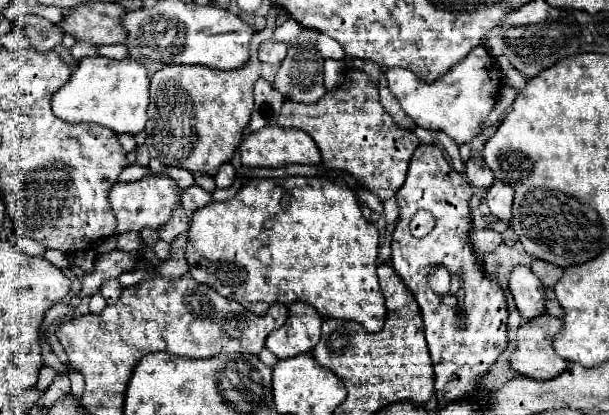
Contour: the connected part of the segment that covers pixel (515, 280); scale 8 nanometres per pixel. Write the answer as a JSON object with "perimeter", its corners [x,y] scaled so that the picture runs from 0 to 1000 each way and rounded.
{"perimeter":[[[844,643],[834,672],[834,696],[844,716],[847,745],[860,769],[874,769],[877,759],[893,754],[893,692],[890,677],[883,677],[883,667],[870,653],[870,643]]]}

